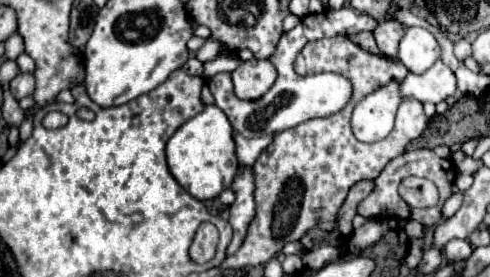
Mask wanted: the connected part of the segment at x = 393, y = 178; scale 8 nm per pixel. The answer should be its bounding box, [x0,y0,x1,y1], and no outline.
[358,149,456,225]

